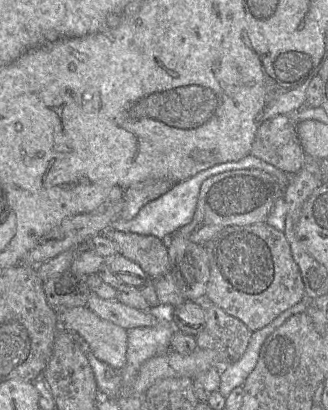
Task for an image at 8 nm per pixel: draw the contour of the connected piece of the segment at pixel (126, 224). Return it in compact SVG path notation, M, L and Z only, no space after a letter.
M248 155L238 161L217 164L203 171L200 171L199 173L197 173L196 175L187 180L174 184L174 186L165 194L144 205L134 218L130 220L117 219L113 221L113 223L111 224L112 229L121 232L133 232L141 235L153 235L159 238L160 240L168 239L179 228L187 225L192 221L197 206L200 187L205 179L225 171L240 170L240 169L263 170L267 173L276 176L281 182L286 184L286 187L290 182L291 178L290 176L293 176L281 171L275 166L253 155Z

